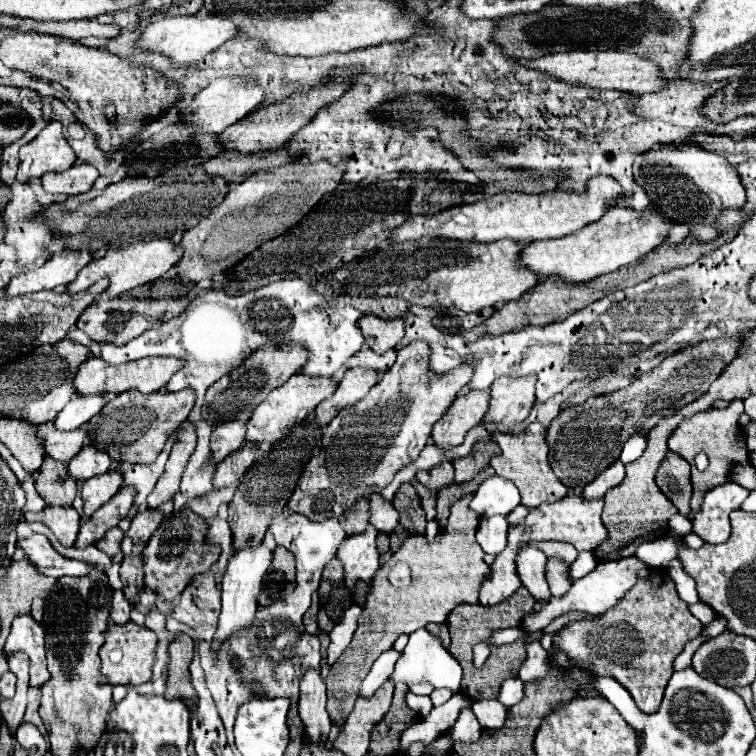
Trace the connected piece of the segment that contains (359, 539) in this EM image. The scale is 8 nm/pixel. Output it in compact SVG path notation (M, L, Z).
M368 524L368 528L358 534L350 536L342 542L342 548L338 548L338 560L344 568L344 578L354 588L360 580L368 586L372 584L374 572L380 568L378 552L376 552L376 528Z

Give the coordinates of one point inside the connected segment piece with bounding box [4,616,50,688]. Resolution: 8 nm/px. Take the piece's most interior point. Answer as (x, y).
(27, 636)

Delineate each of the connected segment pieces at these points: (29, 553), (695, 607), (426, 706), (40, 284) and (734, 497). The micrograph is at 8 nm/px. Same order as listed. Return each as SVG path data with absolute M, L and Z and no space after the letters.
M32 534L28 538L16 540L16 548L22 548L24 554L26 554L26 558L44 576L62 578L62 576L84 576L86 572L90 572L88 564L60 556L52 548L52 544L48 542L48 538L42 536L42 534Z
M704 603L689 604L689 610L698 618L703 626L707 626L712 622L716 616L715 612Z
M408 692L408 694L406 694L406 704L408 704L414 712L418 712L418 714L422 714L422 716L426 716L426 714L432 710L430 696L416 696L416 694Z
M56 252L44 266L32 272L22 272L2 288L2 298L12 300L16 296L28 292L42 292L42 290L56 290L62 284L74 280L80 268L84 268L92 260L90 252Z
M726 482L722 486L712 488L702 504L702 510L692 518L696 532L704 542L720 544L726 542L731 534L731 525L728 516L736 510L749 495L749 490L736 484Z

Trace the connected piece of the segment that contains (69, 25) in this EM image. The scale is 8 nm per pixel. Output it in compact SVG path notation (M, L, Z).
M70 20L70 22L46 22L46 34L70 38L70 40L80 40L80 38L116 38L120 34L118 28L112 24L100 24L96 20Z

